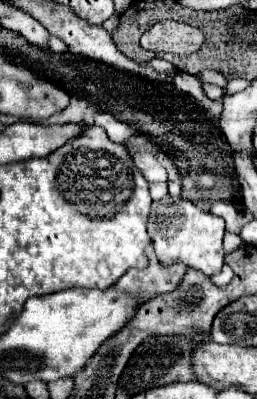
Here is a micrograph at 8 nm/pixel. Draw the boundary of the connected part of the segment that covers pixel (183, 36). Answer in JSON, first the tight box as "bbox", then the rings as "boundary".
{"bbox":[140,20,204,54],"boundary":[[[174,20],[154,24],[140,38],[142,48],[152,50],[156,54],[160,52],[192,54],[200,50],[202,42],[204,42],[204,34],[198,28],[192,28],[188,24],[180,24]]]}

